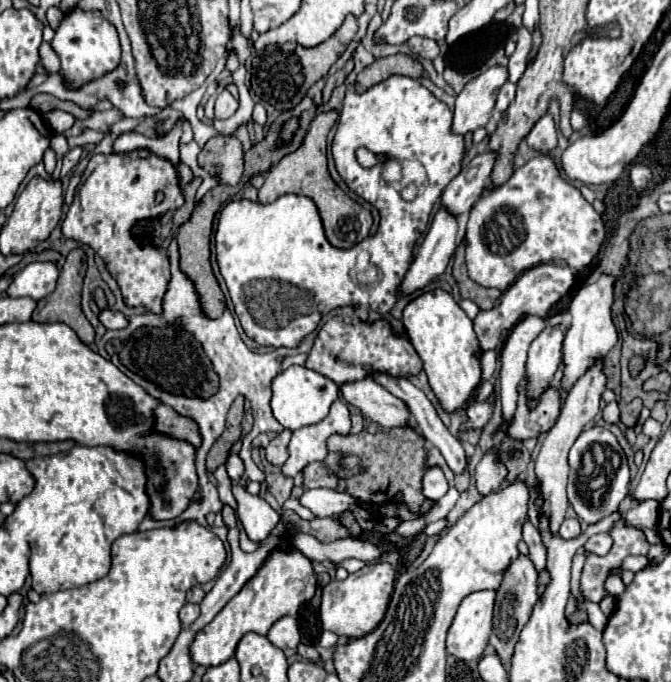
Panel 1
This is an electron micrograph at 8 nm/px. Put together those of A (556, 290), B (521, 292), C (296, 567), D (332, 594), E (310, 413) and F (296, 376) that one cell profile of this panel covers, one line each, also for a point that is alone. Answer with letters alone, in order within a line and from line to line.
A B
C
D
E F

